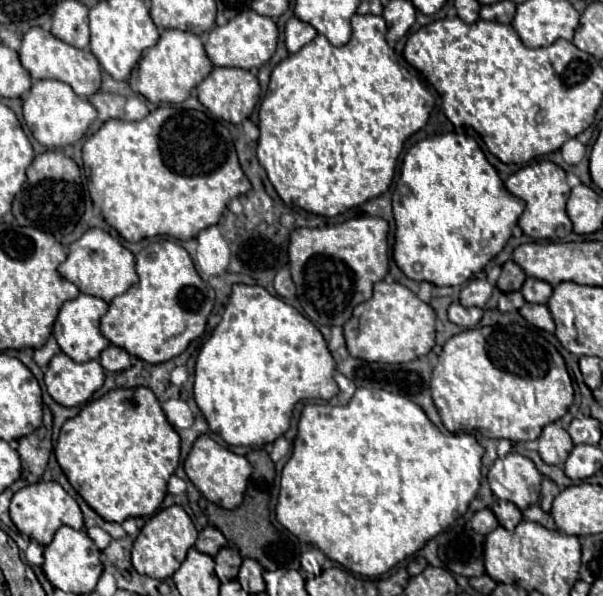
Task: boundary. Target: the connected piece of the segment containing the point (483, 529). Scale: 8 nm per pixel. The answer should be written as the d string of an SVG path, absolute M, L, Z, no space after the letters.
M484 508L484 510L478 510L474 516L472 516L472 528L478 532L478 534L490 534L494 528L498 528L498 520L496 516L492 514L490 508Z

